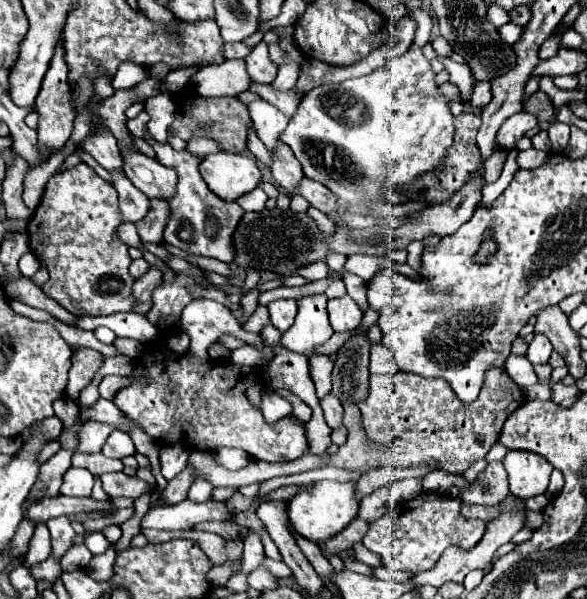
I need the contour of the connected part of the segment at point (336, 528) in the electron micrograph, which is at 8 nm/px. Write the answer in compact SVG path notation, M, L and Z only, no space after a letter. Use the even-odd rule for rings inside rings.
M316 481L310 485L302 485L298 495L294 495L294 499L288 505L288 519L300 535L304 535L310 541L320 541L338 535L358 515L358 507L360 501L356 499L354 481Z

